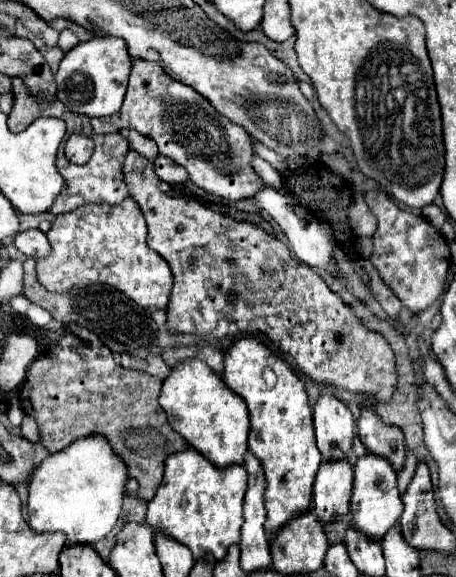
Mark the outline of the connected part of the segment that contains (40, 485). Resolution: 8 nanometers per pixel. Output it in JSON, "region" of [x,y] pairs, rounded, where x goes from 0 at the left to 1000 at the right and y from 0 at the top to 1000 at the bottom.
{"region":[[[226,756],[164,763],[143,780],[103,790],[64,835],[64,912],[77,922],[143,922],[160,943],[204,943],[252,912],[274,856],[279,808],[248,787]]]}

